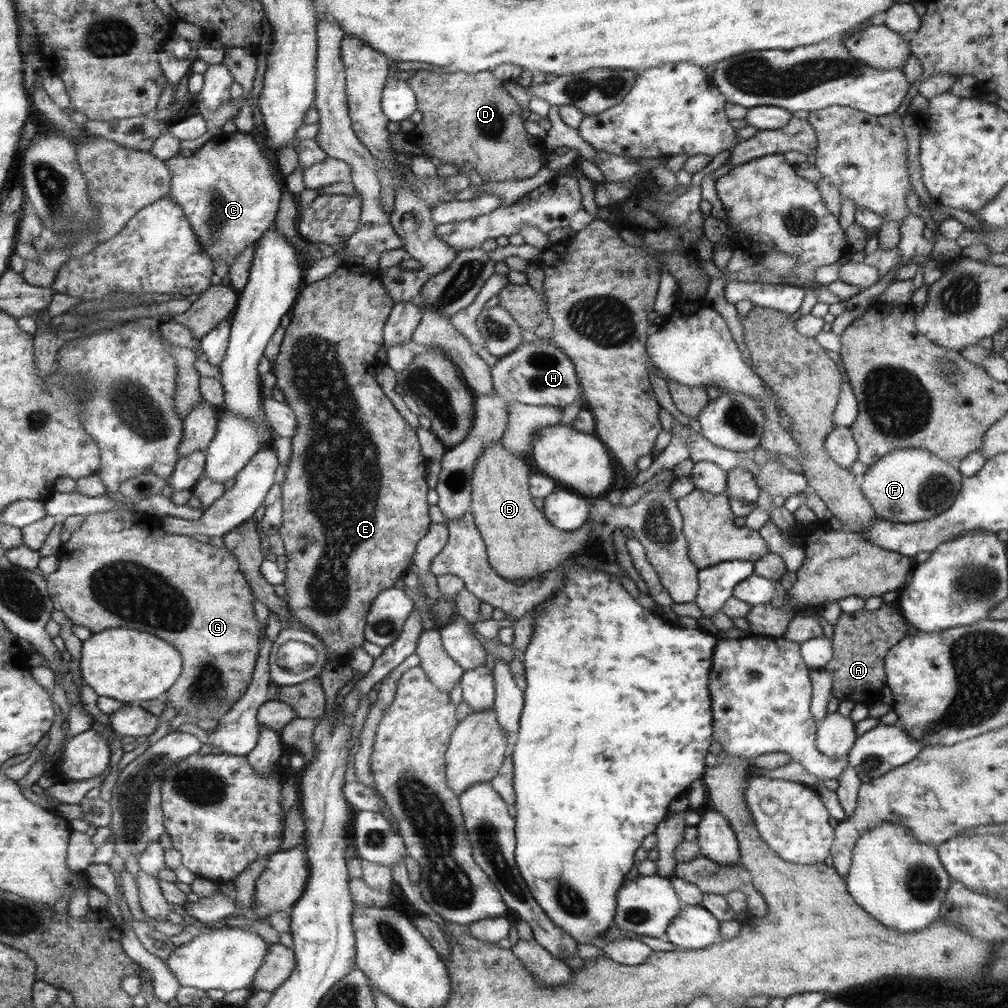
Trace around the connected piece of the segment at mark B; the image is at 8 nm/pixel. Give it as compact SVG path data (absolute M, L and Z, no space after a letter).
M501 440L487 444L475 458L471 472L470 511L484 542L489 567L505 581L541 577L586 548L589 516L577 530L562 531L553 527L527 494L527 466L507 452Z

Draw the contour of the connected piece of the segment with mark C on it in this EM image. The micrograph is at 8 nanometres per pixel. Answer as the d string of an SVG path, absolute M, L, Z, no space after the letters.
M221 132L189 157L176 154L163 163L170 170L170 192L166 196L182 208L213 266L218 260L229 266L235 255L272 226L281 198L281 177L249 133Z

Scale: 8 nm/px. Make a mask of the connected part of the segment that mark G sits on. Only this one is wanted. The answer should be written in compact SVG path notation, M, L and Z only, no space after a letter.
M109 509L109 511L99 512L97 514L87 515L85 523L81 525L81 529L72 533L72 537L65 543L63 548L73 556L73 558L61 558L61 566L59 572L55 574L43 574L38 568L35 574L40 574L47 578L48 588L53 600L54 608L61 611L77 626L85 626L94 634L104 632L111 628L135 628L135 630L143 630L149 634L159 634L159 638L167 638L167 642L179 650L179 656L183 659L183 670L179 674L178 681L167 690L167 699L165 706L172 706L176 709L176 714L185 716L185 723L189 722L197 724L197 720L211 718L211 720L219 720L227 709L236 703L236 701L246 692L248 683L255 666L255 654L257 654L257 634L259 633L259 624L253 616L253 596L252 590L249 590L247 579L240 572L238 560L234 554L223 548L215 548L209 543L201 543L193 539L191 535L171 534L167 530L163 530L160 526L158 518L148 516L137 511L121 511L121 509Z

